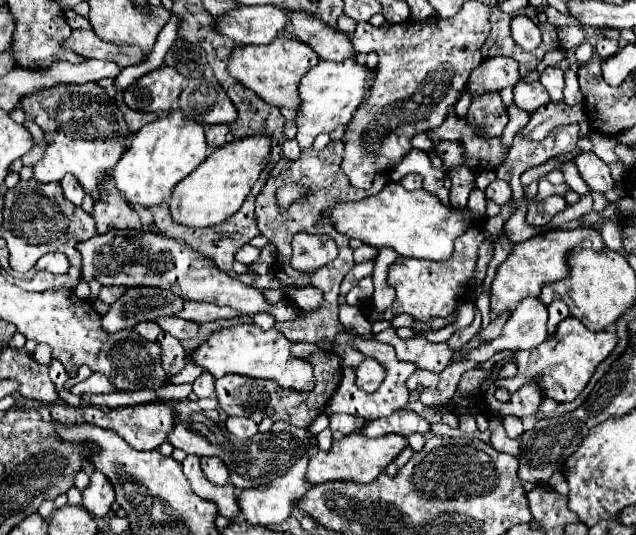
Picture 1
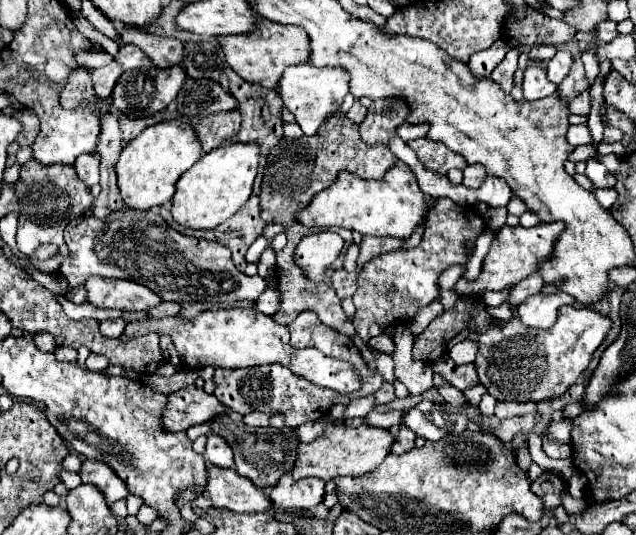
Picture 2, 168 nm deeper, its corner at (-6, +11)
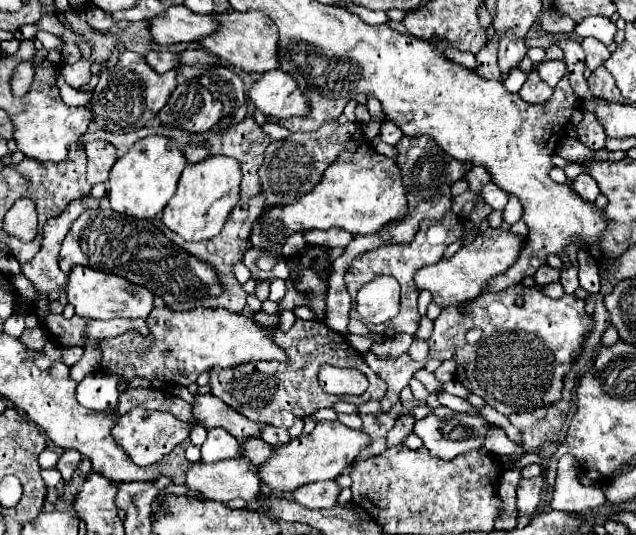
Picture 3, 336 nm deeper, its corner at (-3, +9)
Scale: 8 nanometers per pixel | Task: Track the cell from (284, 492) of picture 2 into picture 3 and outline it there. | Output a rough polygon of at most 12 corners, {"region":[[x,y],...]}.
{"region":[[337,480],[301,486],[291,498],[305,508],[333,508]]}

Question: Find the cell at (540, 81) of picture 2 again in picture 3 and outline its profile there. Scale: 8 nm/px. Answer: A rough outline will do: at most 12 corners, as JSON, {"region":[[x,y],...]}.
{"region":[[535,74],[519,90],[521,100],[543,104],[551,98],[553,88]]}

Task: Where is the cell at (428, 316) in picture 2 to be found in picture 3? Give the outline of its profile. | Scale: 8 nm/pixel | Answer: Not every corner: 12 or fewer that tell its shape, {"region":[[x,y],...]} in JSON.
{"region":[[415,338],[408,350],[413,360],[425,362],[429,355],[426,341]]}

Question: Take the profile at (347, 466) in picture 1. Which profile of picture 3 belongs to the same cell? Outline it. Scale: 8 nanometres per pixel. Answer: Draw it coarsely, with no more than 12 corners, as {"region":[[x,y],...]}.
{"region":[[341,422],[277,446],[255,468],[275,492],[333,480],[367,446]]}

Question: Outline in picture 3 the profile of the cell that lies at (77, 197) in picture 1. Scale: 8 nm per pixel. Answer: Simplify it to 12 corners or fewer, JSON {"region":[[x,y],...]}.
{"region":[[105,140],[85,144],[87,180],[107,182],[117,148]]}

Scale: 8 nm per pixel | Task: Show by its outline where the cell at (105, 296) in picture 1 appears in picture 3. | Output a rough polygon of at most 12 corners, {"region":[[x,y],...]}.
{"region":[[73,266],[63,286],[75,314],[147,318],[151,290]]}

